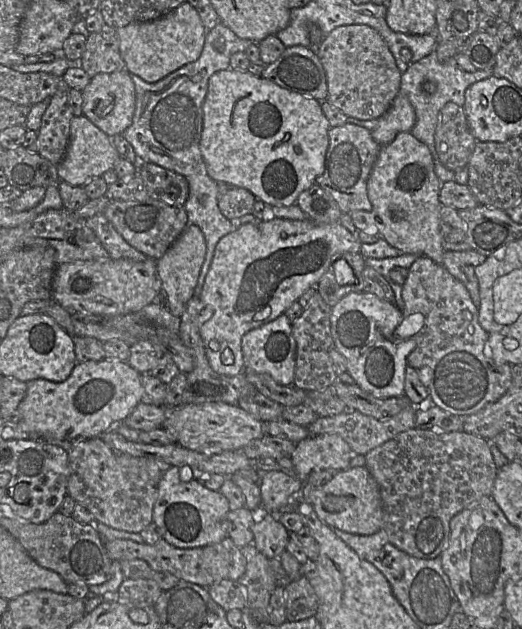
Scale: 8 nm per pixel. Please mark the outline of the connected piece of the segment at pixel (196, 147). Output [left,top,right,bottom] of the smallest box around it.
[121,22,254,297]

